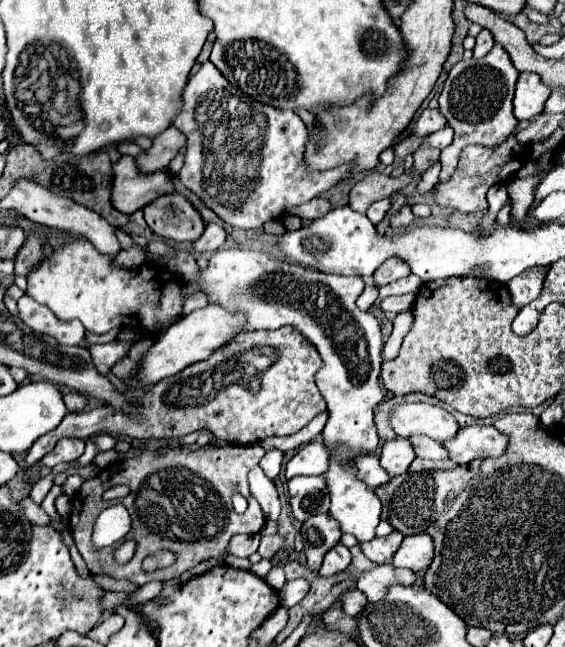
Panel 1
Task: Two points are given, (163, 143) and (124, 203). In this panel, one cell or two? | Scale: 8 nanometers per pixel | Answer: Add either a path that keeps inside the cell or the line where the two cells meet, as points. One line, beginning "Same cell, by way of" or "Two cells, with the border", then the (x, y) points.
Two cells, with the border (135, 159), (138, 168), (142, 172), (145, 172), (146, 174), (154, 173), (158, 170), (167, 170)

